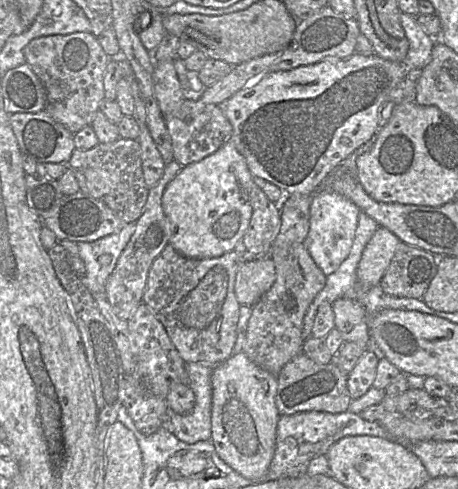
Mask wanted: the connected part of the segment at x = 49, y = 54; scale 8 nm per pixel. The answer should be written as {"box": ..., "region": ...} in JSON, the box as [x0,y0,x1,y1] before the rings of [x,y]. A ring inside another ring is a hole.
{"box":[24,32,110,134],"region":[[[91,32],[49,35],[31,40],[24,48],[26,63],[46,90],[46,111],[75,134],[90,125],[104,97],[104,73],[110,57]]]}

